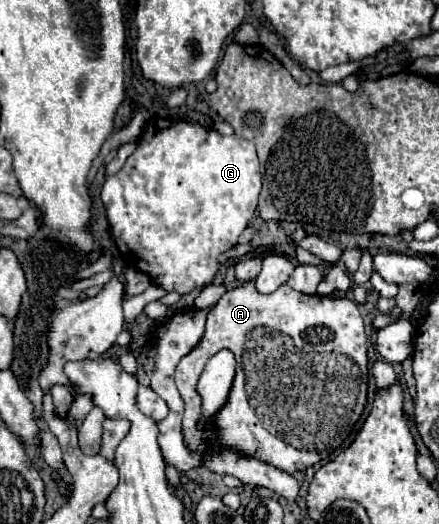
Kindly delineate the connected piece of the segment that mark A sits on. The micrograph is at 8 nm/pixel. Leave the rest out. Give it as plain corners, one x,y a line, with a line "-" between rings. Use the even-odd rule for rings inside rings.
245,281
241,287
235,287
235,289
229,289
213,307
211,311
207,313
207,325
205,325
205,333
201,337
201,341
197,343
197,347
185,355
177,369
175,369
175,385
185,401
185,415
183,415
183,437
185,437
185,445
189,451
195,451
195,453
209,453
211,449
233,449
245,457
255,457
259,461
265,461
281,471
287,471
287,473
295,473
295,471
305,471
307,467
313,467
317,463
321,463
323,459
327,459
341,443
343,439
347,437
349,431
353,431
355,423
359,421
361,413
363,413
363,407
365,407
365,401
367,401
367,337
365,337
365,329
363,329
363,319
359,315
359,309
353,301
349,301
347,297
345,299
331,299
331,297
325,297
325,295
303,295
295,289
291,289
289,285
281,285
275,293
269,293
269,295
263,295
257,291
255,283
253,281
-
219,349
229,349
235,359
237,359
237,373
235,373
235,379
233,379
233,385
231,385
231,391
229,391
229,397
227,397
227,405
223,405
217,413
215,413
215,419
213,419
213,425
211,427
199,427
199,419
201,419
201,395
197,393
197,381
199,381
199,375
203,373
203,367
207,365
207,361
219,351
-
309,395
321,395
321,403
313,403
313,399
309,399
-
287,403
291,403
291,407
295,405
301,405
301,407
309,407
309,413
315,413
321,423
303,423
303,417
297,417
293,419
293,415
289,413
289,407

